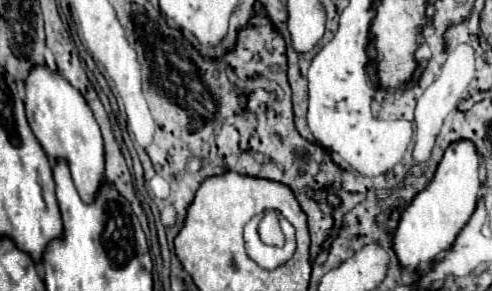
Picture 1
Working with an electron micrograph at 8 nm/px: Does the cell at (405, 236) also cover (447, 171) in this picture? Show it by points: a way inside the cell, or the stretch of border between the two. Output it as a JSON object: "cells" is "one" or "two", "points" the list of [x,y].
{"cells":"one","points":[[434,212]]}

